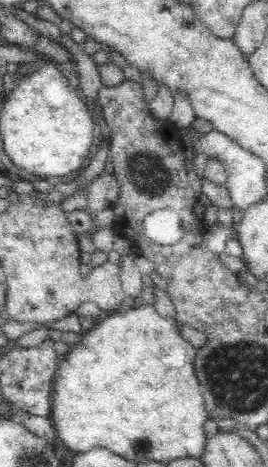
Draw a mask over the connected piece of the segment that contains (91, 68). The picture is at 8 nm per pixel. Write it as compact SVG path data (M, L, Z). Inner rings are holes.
M61 34L60 45L66 47L73 56L73 60L76 61L74 70L80 77L79 88L84 91L86 99L88 100L88 106L97 104L100 88L102 88L102 77L100 77L98 65L81 45L78 45L69 34Z

